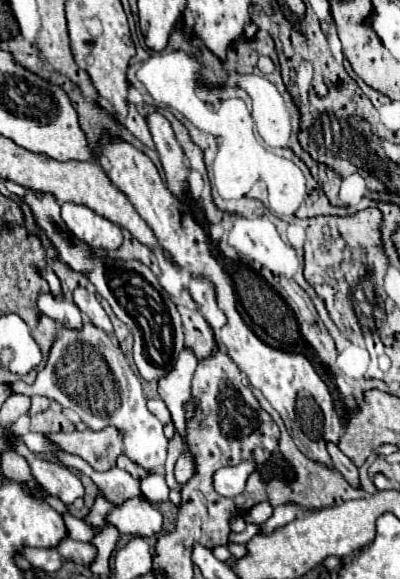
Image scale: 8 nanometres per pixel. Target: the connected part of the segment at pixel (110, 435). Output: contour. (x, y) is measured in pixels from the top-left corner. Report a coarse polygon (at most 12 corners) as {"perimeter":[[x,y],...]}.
{"perimeter":[[115,426],[49,434],[93,470],[113,468],[123,452]]}

